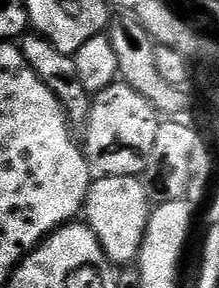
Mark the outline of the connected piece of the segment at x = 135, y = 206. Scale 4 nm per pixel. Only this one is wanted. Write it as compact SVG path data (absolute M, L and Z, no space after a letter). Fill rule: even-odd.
M95 176L90 182L90 190L84 206L84 221L100 239L104 255L115 267L130 267L138 260L138 252L144 243L144 231L152 202L146 183L142 177L103 177Z

